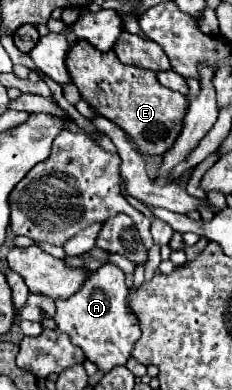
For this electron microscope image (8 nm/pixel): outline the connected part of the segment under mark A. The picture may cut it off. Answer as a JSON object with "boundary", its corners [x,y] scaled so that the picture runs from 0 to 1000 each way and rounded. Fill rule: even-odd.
{"boundary":[[[453,674],[427,690],[366,700],[384,700],[384,710],[366,715],[366,731],[349,731],[349,746],[315,751],[315,762],[237,772],[237,828],[246,844],[289,854],[306,874],[358,895],[384,926],[418,931],[418,941],[461,956],[496,936],[539,936],[565,915],[573,885],[608,864],[608,844],[582,803],[556,792],[556,736],[539,731],[539,700],[487,674]]]}

